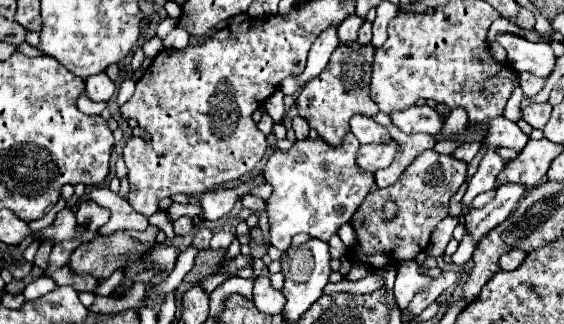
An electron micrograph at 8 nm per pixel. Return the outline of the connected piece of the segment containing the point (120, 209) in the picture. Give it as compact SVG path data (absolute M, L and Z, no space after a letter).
M91 188L89 196L99 206L103 206L103 208L107 208L111 212L109 222L99 228L99 232L103 236L113 234L117 230L147 230L149 228L147 218L143 214L135 212L125 198L111 192L109 188Z

